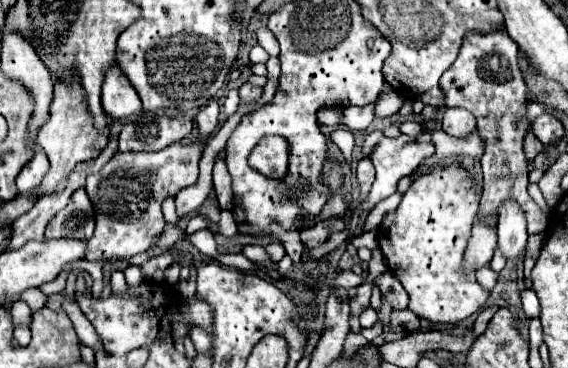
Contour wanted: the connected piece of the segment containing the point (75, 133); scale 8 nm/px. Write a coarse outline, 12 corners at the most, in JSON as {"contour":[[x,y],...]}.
{"contour":[[74,71],[54,83],[36,143],[50,169],[40,193],[106,147],[112,119],[96,129]]}

